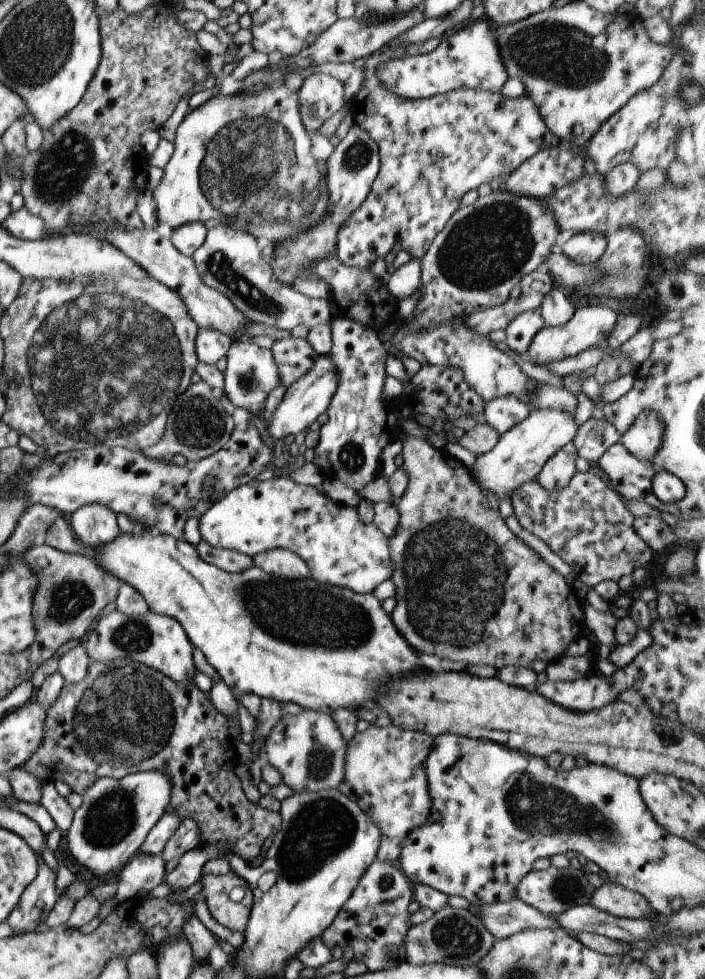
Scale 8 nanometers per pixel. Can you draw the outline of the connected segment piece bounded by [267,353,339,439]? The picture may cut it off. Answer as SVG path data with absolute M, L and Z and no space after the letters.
M330 353L318 355L313 367L301 379L287 388L278 407L272 414L267 415L268 432L276 439L290 436L290 434L300 439L311 425L316 425L316 418L330 406L332 397L336 394L338 383L339 374Z

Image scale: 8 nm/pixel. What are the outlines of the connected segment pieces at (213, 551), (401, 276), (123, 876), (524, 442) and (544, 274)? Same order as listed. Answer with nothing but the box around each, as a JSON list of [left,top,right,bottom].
[[196,541,253,573],[386,259,421,301],[115,854,165,904],[469,408,577,500],[518,264,554,310]]

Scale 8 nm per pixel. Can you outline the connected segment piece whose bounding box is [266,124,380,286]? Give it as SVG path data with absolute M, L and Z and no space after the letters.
M353 124L346 134L345 138L342 138L339 144L334 147L329 159L325 160L327 175L326 184L329 194L329 205L326 209L325 215L320 219L320 222L310 225L307 229L303 230L303 233L297 234L293 237L288 237L283 241L278 241L276 244L271 243L269 245L267 253L267 260L271 266L272 272L275 278L284 283L285 285L292 286L292 283L296 278L311 278L316 279L311 271L313 263L322 261L326 257L334 257L337 251L337 236L342 228L342 225L352 216L352 213L363 203L363 200L370 192L371 186L374 180L378 176L380 157L379 150L376 142L372 140L372 137L361 127Z

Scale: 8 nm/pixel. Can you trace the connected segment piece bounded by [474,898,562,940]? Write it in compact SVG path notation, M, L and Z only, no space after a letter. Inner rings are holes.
M518 898L474 909L496 940L526 929L562 929L553 914L540 912Z

